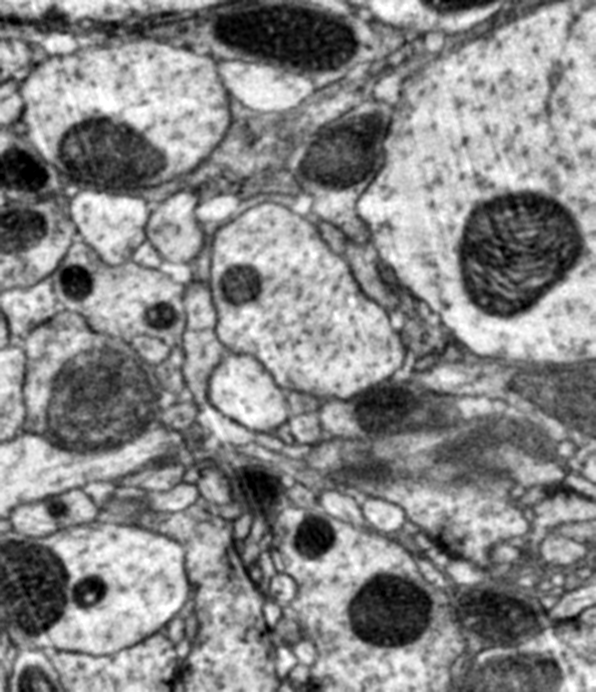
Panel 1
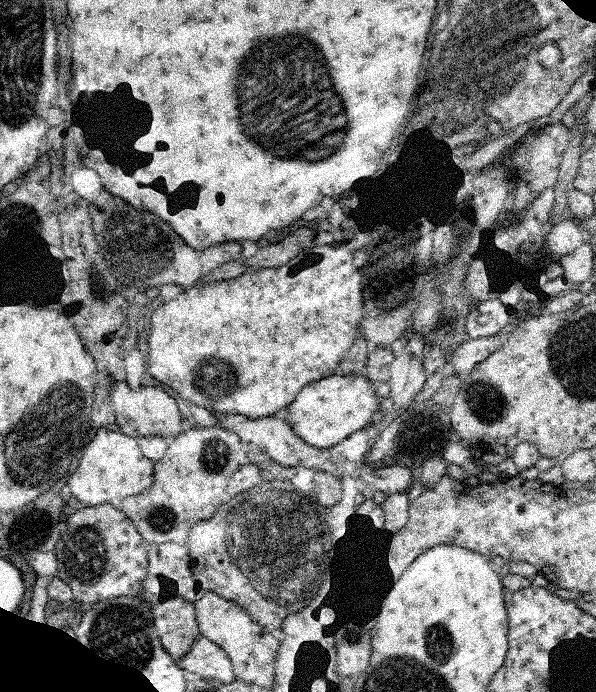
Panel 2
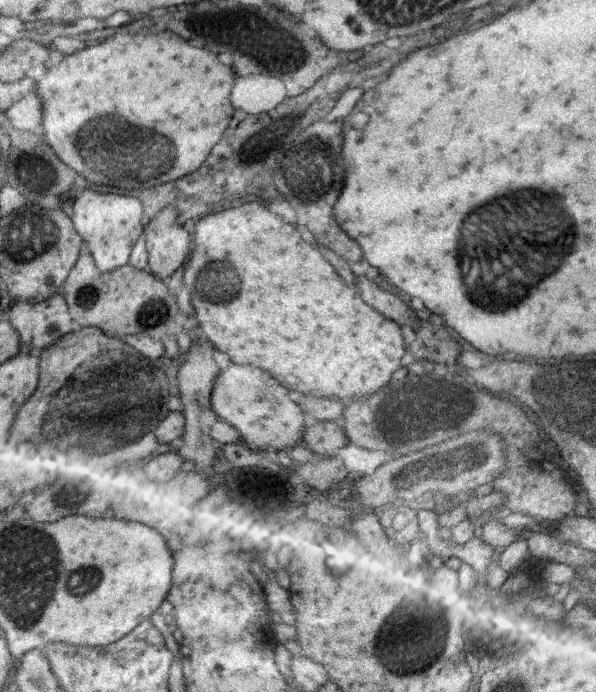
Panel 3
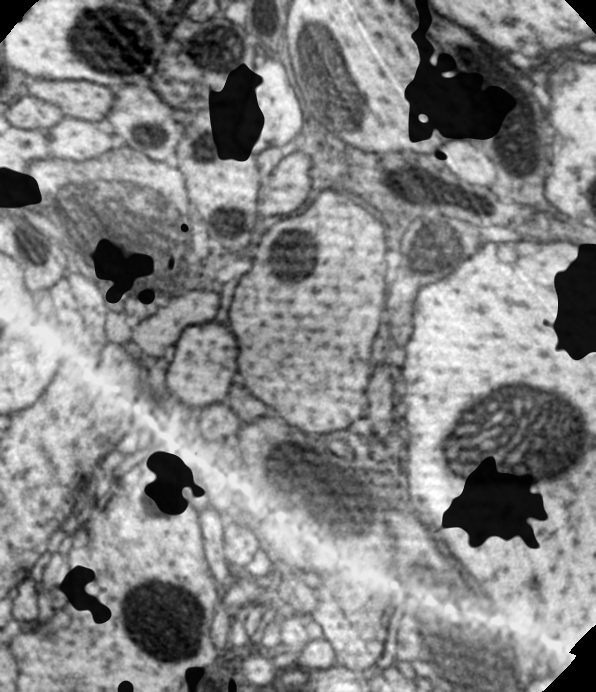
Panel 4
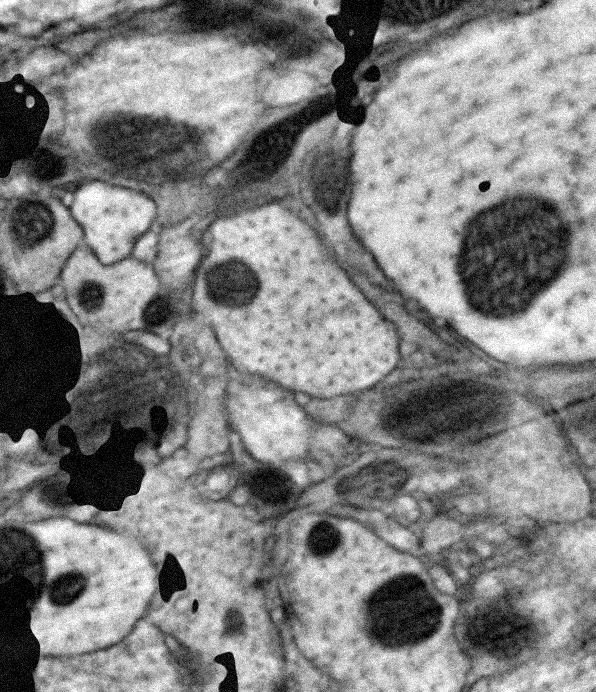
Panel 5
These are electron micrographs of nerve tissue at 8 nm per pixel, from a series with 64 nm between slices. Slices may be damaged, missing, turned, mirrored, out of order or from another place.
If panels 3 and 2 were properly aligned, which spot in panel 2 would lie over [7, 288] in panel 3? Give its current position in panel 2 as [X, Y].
[126, 593]

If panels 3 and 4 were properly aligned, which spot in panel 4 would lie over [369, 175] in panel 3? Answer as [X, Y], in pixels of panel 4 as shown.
[474, 292]

